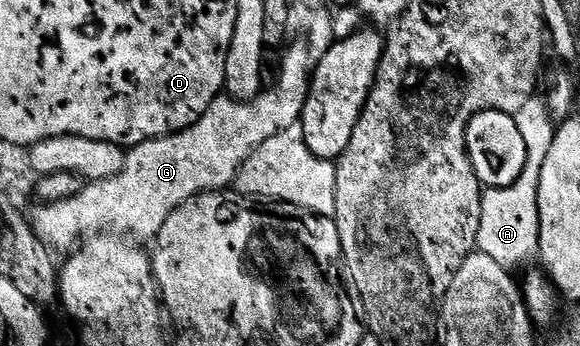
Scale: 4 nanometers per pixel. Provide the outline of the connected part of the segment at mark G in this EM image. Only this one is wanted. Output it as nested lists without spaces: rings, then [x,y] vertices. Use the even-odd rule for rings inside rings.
[[[306,44],[303,45],[295,45],[291,50],[284,52],[284,65],[277,73],[279,82],[272,89],[271,86],[264,88],[263,92],[251,101],[236,101],[230,95],[220,95],[208,107],[205,115],[201,115],[197,124],[179,133],[134,146],[127,154],[125,167],[117,175],[104,181],[84,184],[83,190],[73,199],[40,204],[40,209],[35,214],[32,212],[29,217],[35,234],[55,251],[74,250],[86,238],[103,235],[108,231],[123,231],[119,229],[128,229],[139,237],[158,238],[165,219],[169,219],[173,210],[201,193],[226,190],[230,186],[227,184],[230,181],[232,184],[238,178],[243,164],[254,155],[255,150],[262,147],[265,139],[273,139],[273,135],[300,124],[313,76],[313,53]]]

